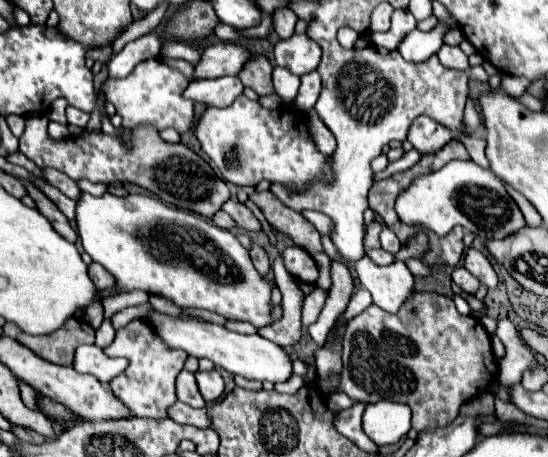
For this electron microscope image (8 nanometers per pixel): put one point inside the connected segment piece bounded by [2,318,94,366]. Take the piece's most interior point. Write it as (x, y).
(59, 348)

